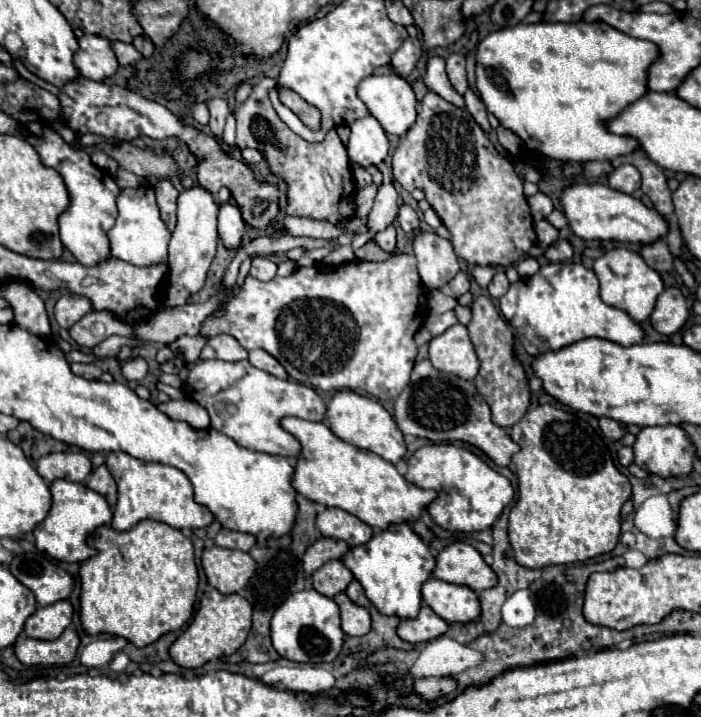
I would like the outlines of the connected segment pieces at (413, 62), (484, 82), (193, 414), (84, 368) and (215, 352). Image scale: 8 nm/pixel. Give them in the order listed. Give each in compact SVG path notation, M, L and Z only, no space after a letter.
M407 38L407 40L403 42L403 46L391 56L389 66L393 68L395 74L399 74L399 76L403 76L403 78L409 78L411 72L417 68L419 58L421 58L421 48L419 48L417 40Z
M539 22L517 24L483 38L477 46L475 74L487 110L493 112L505 128L515 132L529 150L547 158L571 162L613 160L639 150L639 142L633 136L611 134L605 124L647 94L645 68L649 68L653 60L657 60L657 48L653 48L649 40L625 36L605 22Z
M189 398L169 400L165 404L159 404L157 408L161 412L165 412L169 418L183 420L183 422L191 424L193 428L207 428L211 424L209 414L205 412L205 408L201 408L201 404L197 404L195 400L189 400Z
M71 364L71 370L77 376L83 376L87 380L99 380L99 376L101 376L101 370L93 364Z
M217 334L209 338L207 346L201 350L199 356L199 360L227 360L227 362L237 362L245 358L247 358L247 350L241 348L241 344L233 340L233 336L225 336L225 334Z

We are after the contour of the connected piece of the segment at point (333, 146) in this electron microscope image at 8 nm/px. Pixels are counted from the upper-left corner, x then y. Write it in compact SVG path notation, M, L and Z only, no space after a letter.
M255 86L251 96L235 110L237 146L257 148L269 162L273 174L289 184L285 212L289 216L307 216L339 222L355 214L355 178L349 170L349 156L335 130L329 130L325 140L311 144L297 136L273 110L267 90Z

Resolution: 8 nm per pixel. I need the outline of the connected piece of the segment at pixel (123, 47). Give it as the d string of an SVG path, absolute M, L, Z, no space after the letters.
M113 42L113 50L117 54L117 60L121 66L129 66L139 62L143 56L137 52L137 48L133 44L125 44L125 42Z

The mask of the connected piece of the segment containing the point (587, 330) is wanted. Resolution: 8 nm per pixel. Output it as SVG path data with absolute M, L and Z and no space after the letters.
M551 262L537 274L523 278L499 298L501 314L511 322L529 356L559 352L583 338L605 338L621 346L641 344L645 330L619 308L607 306L599 296L599 280L593 270L573 262Z

